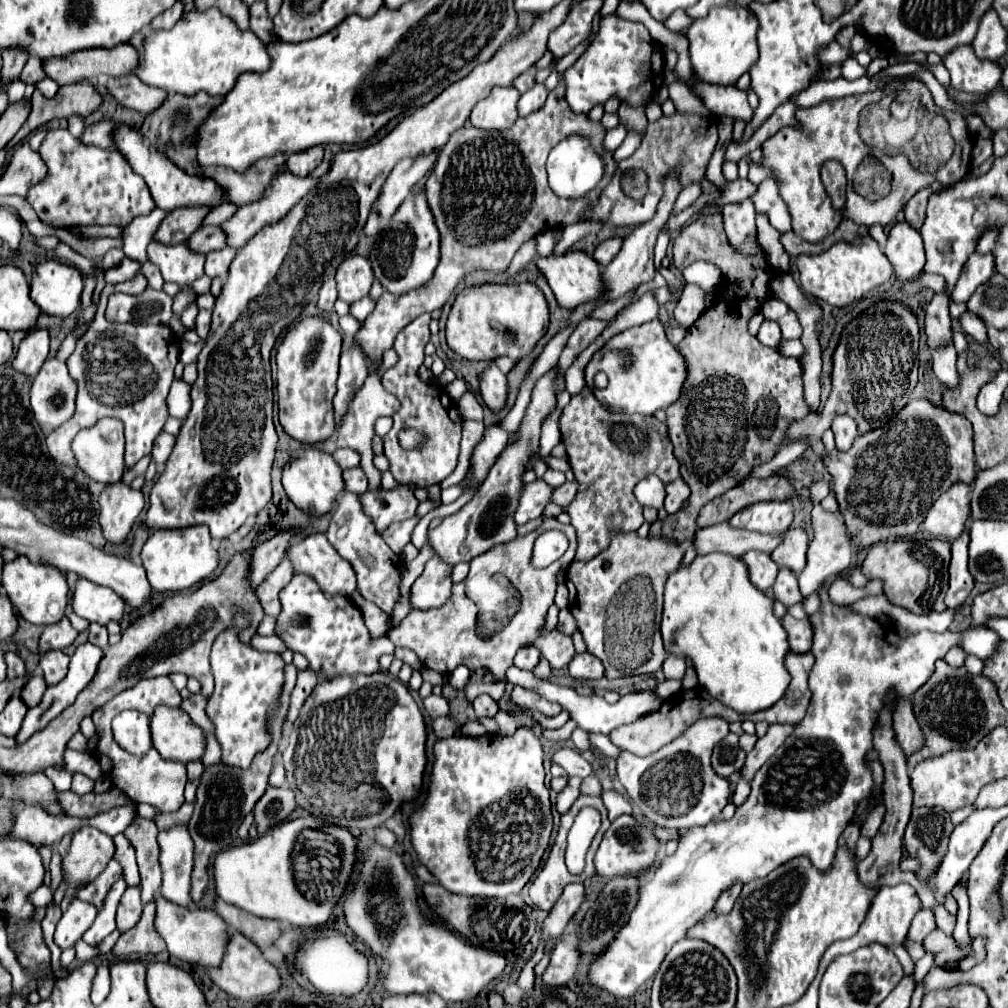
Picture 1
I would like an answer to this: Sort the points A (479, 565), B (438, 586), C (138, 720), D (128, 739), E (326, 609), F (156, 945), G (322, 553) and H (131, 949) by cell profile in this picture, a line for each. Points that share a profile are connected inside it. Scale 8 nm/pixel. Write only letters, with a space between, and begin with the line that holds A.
A
B
C D
E
F H
G

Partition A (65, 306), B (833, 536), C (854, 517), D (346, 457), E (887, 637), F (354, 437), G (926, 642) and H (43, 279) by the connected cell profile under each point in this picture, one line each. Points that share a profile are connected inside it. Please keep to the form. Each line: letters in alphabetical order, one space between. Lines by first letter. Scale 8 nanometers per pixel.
A H
B
C
D
E G
F

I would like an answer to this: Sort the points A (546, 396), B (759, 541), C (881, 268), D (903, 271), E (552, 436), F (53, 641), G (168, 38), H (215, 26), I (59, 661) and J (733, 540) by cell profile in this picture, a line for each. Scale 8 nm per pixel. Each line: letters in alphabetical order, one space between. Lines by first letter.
A
B J
C
D
E
F
G H
I

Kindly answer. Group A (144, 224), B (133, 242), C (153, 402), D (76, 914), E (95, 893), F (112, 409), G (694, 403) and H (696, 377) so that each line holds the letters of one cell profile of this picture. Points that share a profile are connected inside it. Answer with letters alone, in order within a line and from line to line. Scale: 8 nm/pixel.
A B
C F
D
E
G H

